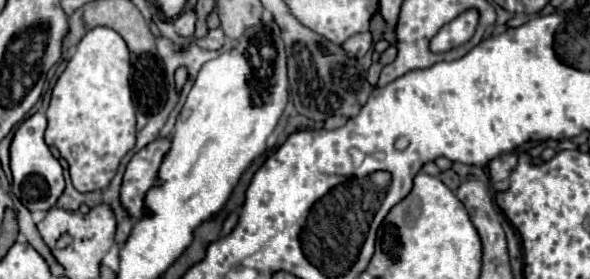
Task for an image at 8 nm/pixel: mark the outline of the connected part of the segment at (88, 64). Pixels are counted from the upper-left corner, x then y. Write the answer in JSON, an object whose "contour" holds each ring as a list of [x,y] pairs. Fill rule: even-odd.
{"contour":[[[92,28],[76,46],[74,56],[68,60],[66,70],[60,74],[54,90],[52,100],[46,110],[48,128],[46,128],[46,144],[52,144],[60,150],[62,158],[70,164],[70,178],[78,192],[96,192],[110,184],[114,178],[120,160],[132,150],[134,136],[136,136],[136,114],[132,104],[132,94],[128,86],[130,76],[130,54],[126,42],[118,32],[112,28]]]}

